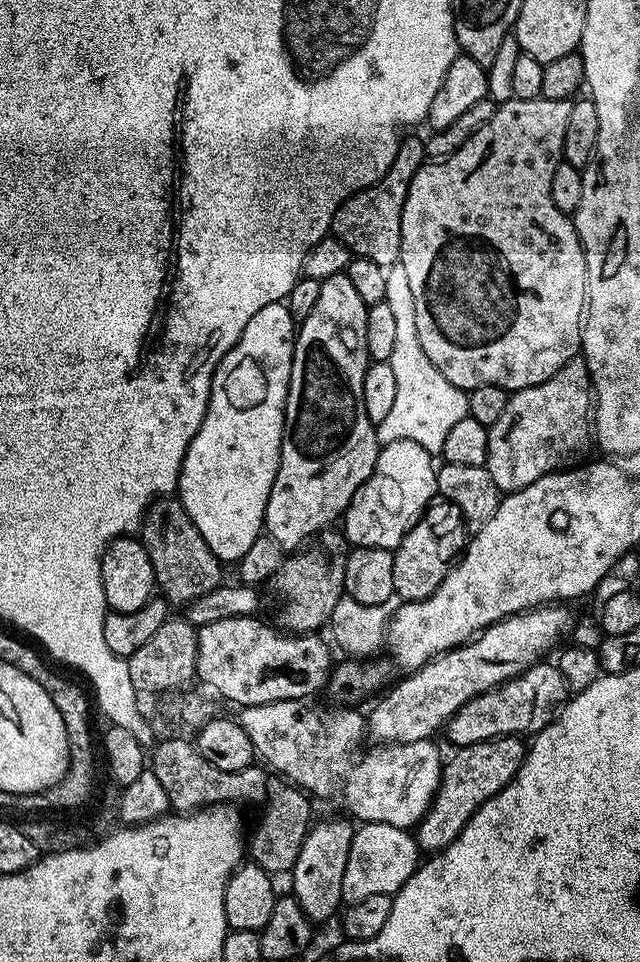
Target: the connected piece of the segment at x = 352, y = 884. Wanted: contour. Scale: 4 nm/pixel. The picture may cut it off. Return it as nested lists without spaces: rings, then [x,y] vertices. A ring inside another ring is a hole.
[[[361,823],[350,842],[346,874],[342,874],[342,894],[348,904],[357,904],[370,894],[392,896],[416,873],[422,853],[415,835],[409,829],[389,824]]]

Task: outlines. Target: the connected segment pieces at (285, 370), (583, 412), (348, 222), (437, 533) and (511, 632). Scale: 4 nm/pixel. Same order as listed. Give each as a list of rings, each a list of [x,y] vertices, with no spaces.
[[[284,302],[262,306],[262,310],[258,310],[250,322],[246,322],[246,330],[242,330],[238,342],[214,370],[206,418],[202,418],[202,426],[198,434],[194,434],[184,455],[178,499],[186,514],[190,514],[194,526],[198,526],[198,534],[206,538],[206,546],[214,550],[221,562],[239,562],[242,554],[250,550],[254,538],[265,531],[266,502],[270,498],[270,490],[280,465],[284,403],[290,386],[290,366],[294,358],[297,331],[298,324],[290,316],[288,305]]]
[[[577,354],[570,362],[566,362],[566,366],[562,366],[562,370],[558,370],[558,374],[546,378],[546,382],[509,395],[502,418],[498,418],[498,422],[488,429],[486,467],[497,488],[507,494],[522,490],[530,486],[530,482],[538,482],[538,478],[551,472],[585,463],[591,448],[594,448],[594,389],[583,355]]]
[[[405,135],[398,146],[398,154],[394,154],[394,162],[390,166],[390,170],[386,170],[386,174],[382,174],[379,182],[365,186],[360,192],[355,192],[353,196],[347,196],[342,202],[342,206],[338,206],[332,219],[330,232],[333,237],[346,245],[353,257],[370,258],[370,262],[378,262],[378,266],[382,266],[385,270],[391,269],[394,264],[399,264],[402,250],[402,234],[400,233],[402,210],[406,202],[406,194],[410,190],[410,182],[424,163],[426,163],[424,140],[421,137]]]
[[[443,498],[428,505],[414,525],[392,552],[394,558],[394,593],[401,601],[425,600],[442,586],[446,574],[458,563],[466,547],[464,515],[454,502]]]
[[[541,606],[527,612],[519,612],[516,616],[507,616],[485,628],[478,636],[472,637],[467,644],[460,644],[436,656],[428,664],[423,664],[417,672],[409,672],[400,680],[369,712],[366,712],[366,732],[376,739],[377,745],[383,746],[389,742],[394,744],[409,744],[419,740],[432,740],[435,732],[439,733],[448,719],[462,706],[478,694],[488,692],[505,684],[510,678],[522,674],[530,666],[541,663],[544,656],[572,628],[572,612],[568,606]]]

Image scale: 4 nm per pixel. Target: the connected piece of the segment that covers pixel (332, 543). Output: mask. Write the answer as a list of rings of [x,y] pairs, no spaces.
[[[329,526],[322,532],[317,532],[315,537],[303,545],[299,550],[293,551],[284,561],[284,565],[276,571],[272,577],[271,587],[276,587],[278,595],[284,599],[284,605],[280,608],[281,629],[287,630],[292,634],[312,634],[320,627],[327,625],[334,614],[334,606],[338,606],[340,597],[345,595],[344,575],[346,574],[346,562],[348,561],[349,545],[344,539],[343,531]]]

